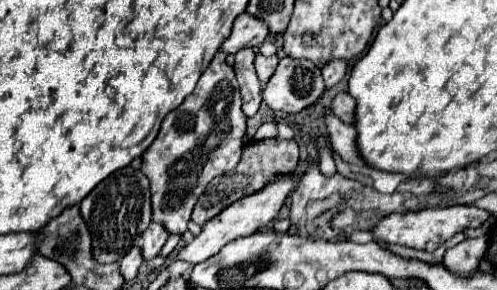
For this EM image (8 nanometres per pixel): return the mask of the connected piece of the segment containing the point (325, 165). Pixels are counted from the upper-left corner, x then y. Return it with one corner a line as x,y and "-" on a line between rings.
320,148
320,172
324,176
334,176
336,174
336,166
334,166
334,160
330,156
330,152
326,148

